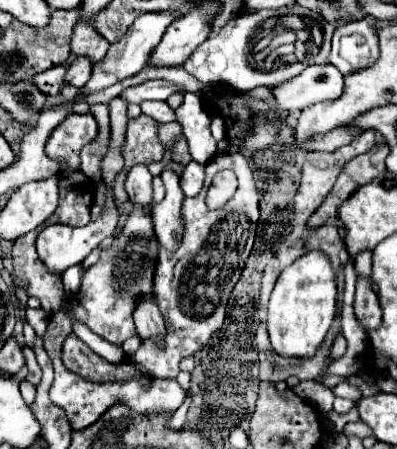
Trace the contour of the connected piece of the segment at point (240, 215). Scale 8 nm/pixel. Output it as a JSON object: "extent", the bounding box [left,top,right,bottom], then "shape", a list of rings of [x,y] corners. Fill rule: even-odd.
{"extent":[130,153,258,379],"shape":[[[242,153],[216,155],[216,159],[206,165],[202,191],[196,197],[184,197],[180,215],[184,225],[180,247],[174,253],[166,253],[166,249],[158,245],[158,261],[154,265],[152,281],[154,301],[162,309],[170,331],[164,333],[162,345],[158,345],[156,341],[142,341],[138,353],[130,357],[130,363],[136,365],[140,373],[160,379],[176,379],[176,375],[180,373],[180,359],[200,351],[224,325],[226,303],[236,281],[240,279],[242,267],[252,251],[256,237],[254,227],[258,223],[258,191],[248,159]],[[226,167],[232,167],[238,177],[238,191],[222,209],[210,211],[204,203],[206,189],[210,185],[210,179]]]}

